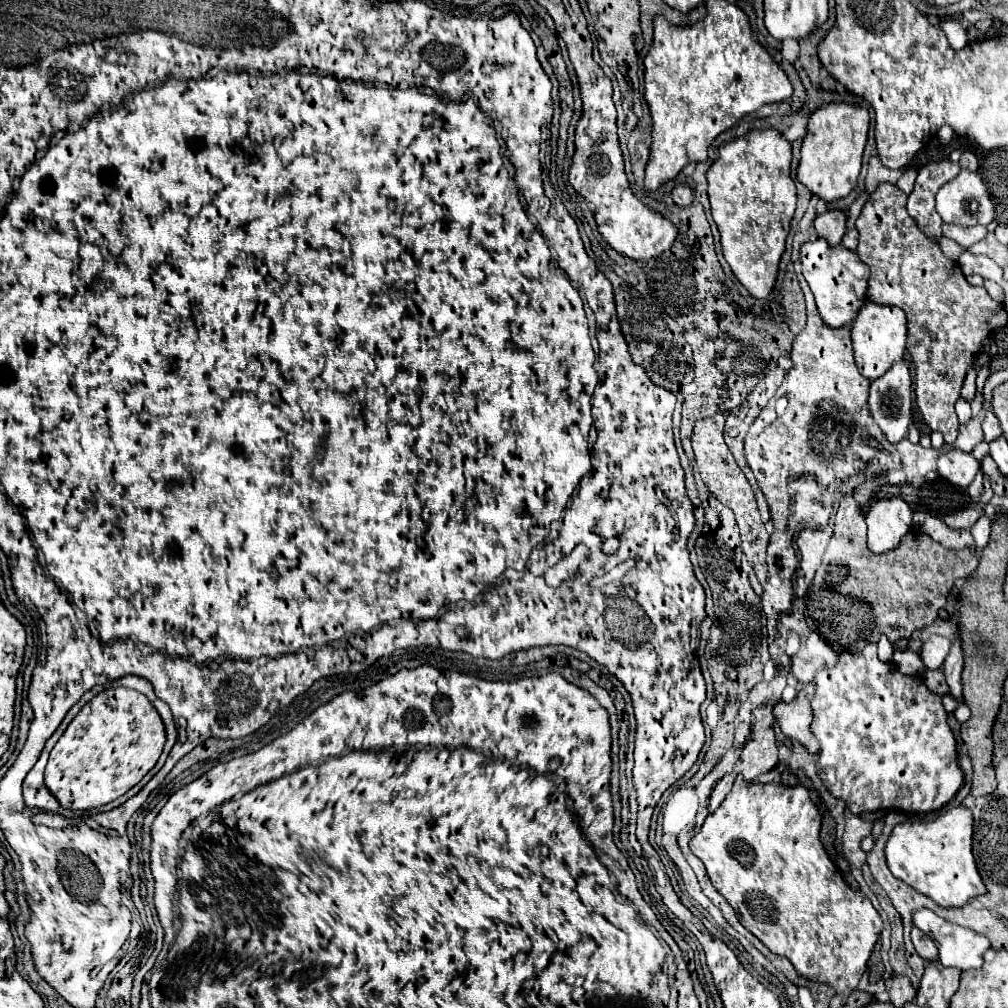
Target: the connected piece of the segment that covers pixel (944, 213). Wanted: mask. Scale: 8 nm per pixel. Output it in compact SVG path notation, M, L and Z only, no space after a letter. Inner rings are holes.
M961 169L961 173L937 191L937 213L945 223L973 227L989 225L995 215L991 195L977 173Z

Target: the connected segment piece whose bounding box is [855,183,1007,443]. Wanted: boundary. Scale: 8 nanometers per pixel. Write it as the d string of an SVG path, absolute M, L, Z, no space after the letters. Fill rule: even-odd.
M883 183L877 187L877 191L869 197L869 201L865 203L855 223L859 231L857 255L871 269L867 297L875 303L897 305L907 313L907 319L909 319L907 351L911 353L913 363L915 363L915 401L917 401L919 413L931 431L943 433L945 441L953 443L959 433L955 401L959 399L967 369L973 363L973 357L981 353L983 339L989 337L989 333L993 333L995 329L1007 325L1007 311L1003 305L993 301L983 287L971 287L967 283L965 275L961 273L959 263L947 259L941 253L939 245L931 241L917 227L917 223L913 223L913 217L909 217L905 209L905 201L907 201L907 195L899 191L897 185Z

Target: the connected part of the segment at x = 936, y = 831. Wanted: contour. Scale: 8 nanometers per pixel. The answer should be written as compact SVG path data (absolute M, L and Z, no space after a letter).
M959 805L939 815L933 823L923 821L897 825L885 845L885 857L891 873L897 879L905 881L919 893L931 897L941 907L961 907L969 899L987 893L971 845L973 815L967 807Z

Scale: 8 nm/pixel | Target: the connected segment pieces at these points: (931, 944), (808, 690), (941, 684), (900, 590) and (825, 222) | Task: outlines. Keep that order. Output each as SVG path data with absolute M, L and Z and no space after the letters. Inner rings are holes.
M913 927L913 931L911 931L911 941L913 941L917 953L919 953L923 959L927 959L927 961L935 961L935 959L937 959L937 945L935 945L935 941L933 941L931 937L927 937L925 933L921 933L921 929Z
M803 685L795 699L785 703L785 701L777 701L773 705L773 717L779 723L781 731L785 737L799 741L809 753L817 753L819 751L819 743L817 739L811 735L809 725L811 725L811 699L813 699L813 691L815 685Z
M941 669L925 671L923 679L925 679L925 685L927 685L931 691L935 691L935 693L939 693L939 695L949 693L949 687L947 687L947 683L945 683L945 673L941 673Z
M843 495L843 497L841 497L841 505L839 505L837 515L835 515L835 533L833 533L831 543L829 543L829 547L827 547L827 551L825 551L823 563L821 563L821 567L817 569L815 579L813 579L813 583L809 585L807 595L805 595L805 619L807 619L809 629L815 631L819 637L823 637L823 639L833 647L833 651L857 651L857 649L861 651L861 649L863 649L867 643L871 643L873 637L877 637L877 635L887 635L891 643L895 643L897 639L909 639L913 631L931 625L931 623L935 621L935 617L937 617L937 611L939 611L941 607L945 607L945 603L947 603L947 593L949 593L945 571L951 571L951 587L953 587L957 579L971 575L971 573L975 571L975 567L977 567L977 553L975 553L973 549L945 549L943 545L939 545L939 543L933 541L927 533L921 533L919 529L911 529L909 533L905 533L905 537L901 539L901 545L899 545L897 549L893 549L893 551L889 551L889 553L883 553L883 555L871 553L871 551L867 549L867 545L865 545L865 519L863 519L863 513L861 513L859 505L855 503L855 499L853 499L851 495Z
M827 211L815 217L813 227L819 237L827 239L829 245L839 245L845 235L845 221L847 221L847 215L843 211Z

